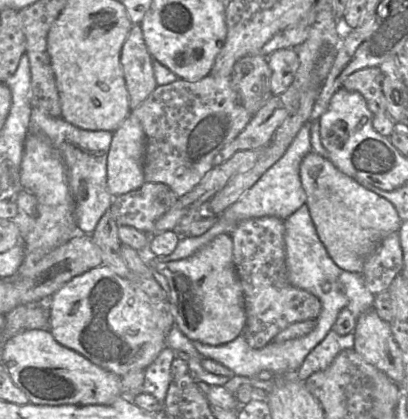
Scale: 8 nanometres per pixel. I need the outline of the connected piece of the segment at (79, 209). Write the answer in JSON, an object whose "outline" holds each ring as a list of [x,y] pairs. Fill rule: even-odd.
{"outline":[[[33,107],[30,117],[30,132],[45,135],[61,154],[74,199],[77,231],[92,234],[99,219],[111,207],[114,199],[107,185],[107,156],[113,132],[81,129],[65,121],[62,117],[50,117],[39,108]]]}

